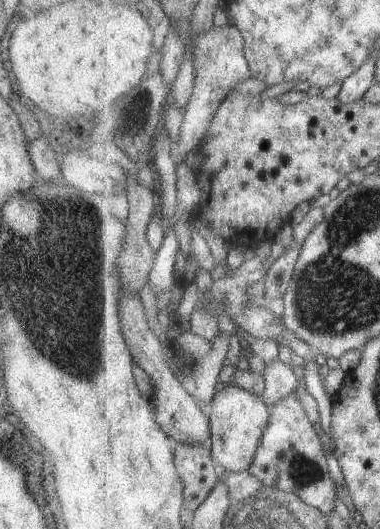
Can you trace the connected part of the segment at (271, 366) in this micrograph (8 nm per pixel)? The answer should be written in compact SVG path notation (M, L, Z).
M278 358L271 360L266 364L263 362L262 374L264 382L267 383L262 399L269 406L270 411L276 403L280 403L280 399L290 397L298 387L298 379L294 377L292 367L287 366L286 363L281 363Z

